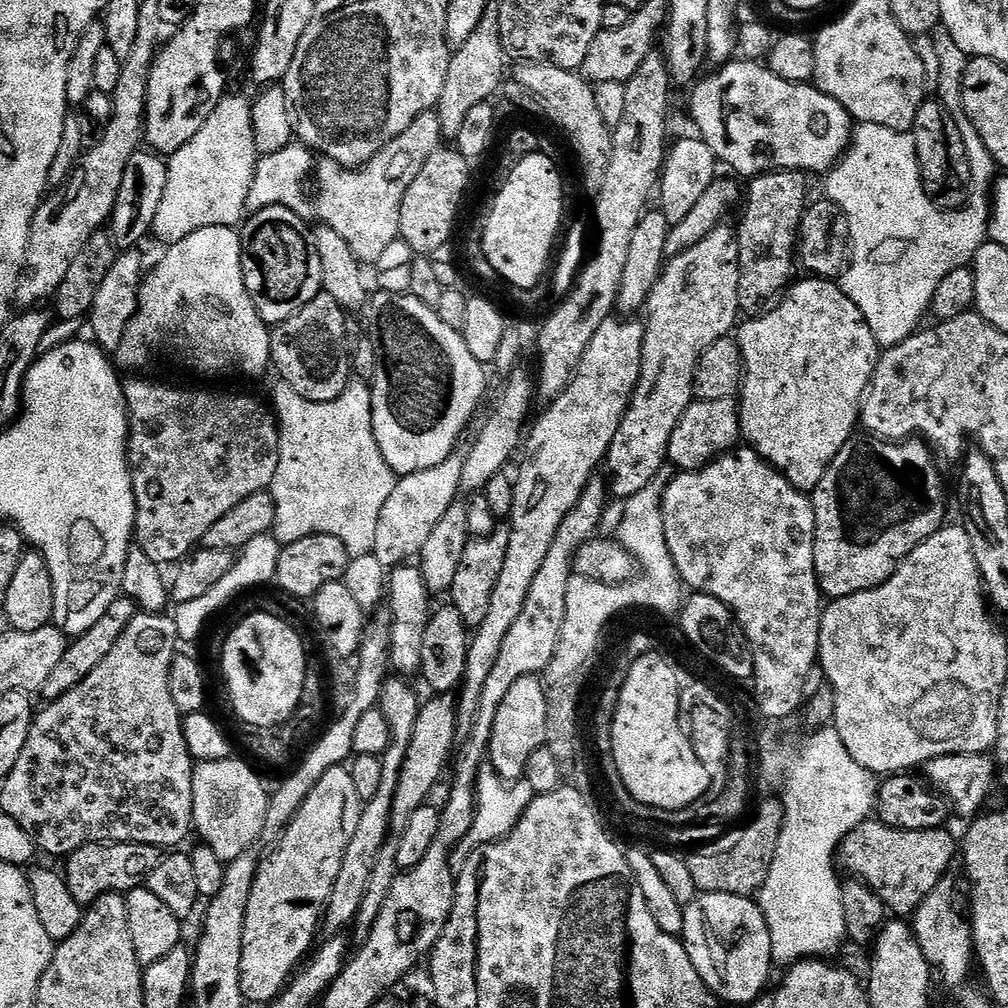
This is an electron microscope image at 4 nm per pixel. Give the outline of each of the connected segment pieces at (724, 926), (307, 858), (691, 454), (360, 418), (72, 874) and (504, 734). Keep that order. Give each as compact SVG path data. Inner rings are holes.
M709 892L697 895L696 900L687 904L684 909L682 943L690 962L694 962L694 970L698 970L702 982L711 990L717 1001L725 1000L728 1004L751 1006L766 992L768 979L772 976L772 968L774 969L774 961L770 950L770 930L755 899Z
M347 767L326 770L326 774L322 774L322 782L318 782L318 786L310 790L306 802L302 802L296 817L288 823L288 829L269 851L273 852L261 859L254 886L250 890L250 902L246 906L246 926L242 934L240 977L242 994L249 1005L271 1005L284 991L305 957L313 951L312 939L316 936L316 928L318 932L321 927L328 895L330 890L334 890L338 869L342 867L342 858L346 858L346 846L350 846L350 838L354 838L354 830L358 830L361 807L362 801L358 798L358 790L354 790L354 782Z
M696 398L686 410L686 414L682 414L682 422L674 426L674 434L670 434L668 460L673 469L693 472L703 468L717 456L733 451L741 440L740 409L735 399L702 400Z
M276 382L272 388L271 407L280 426L278 470L274 470L271 494L276 507L274 535L279 544L298 542L310 534L330 534L346 546L349 557L371 553L377 533L378 516L390 499L398 477L382 458L372 429L372 389L367 383L352 382L334 402L310 402L294 386Z
M87 844L68 855L65 863L68 865L62 868L62 875L74 901L81 906L90 906L111 892L127 894L141 887L154 866L158 866L161 855L161 849L145 844Z
M540 676L518 678L502 702L496 725L490 738L487 763L495 768L506 780L523 780L524 771L534 755L534 750L545 747L546 738L546 702L548 688Z

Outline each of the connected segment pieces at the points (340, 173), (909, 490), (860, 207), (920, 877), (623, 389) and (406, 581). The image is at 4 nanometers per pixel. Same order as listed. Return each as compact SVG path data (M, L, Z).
M433 110L418 114L398 138L378 150L378 154L360 168L344 168L315 148L293 142L277 153L261 155L257 159L246 209L249 213L270 206L294 210L294 214L302 219L317 225L325 224L342 234L361 262L375 262L382 258L386 246L398 239L402 198L406 198L410 182L414 182L422 166L426 166L426 158L442 147L444 139L442 122Z
M868 434L861 437L861 440L848 440L846 446L838 450L822 482L818 482L818 486L810 494L816 523L814 570L821 593L829 601L841 600L850 594L877 588L893 576L896 567L920 543L946 524L944 480L940 477L941 465L933 449L920 438L893 442L883 438L873 439Z
M873 124L859 125L852 133L851 147L840 157L840 161L830 169L826 179L828 179L827 199L840 207L843 219L848 221L846 240L850 245L850 259L847 268L844 269L842 287L845 294L854 302L854 306L858 306L858 310L862 310L862 318L866 318L866 322L870 326L874 338L879 342L881 349L893 348L894 345L902 343L906 338L910 338L921 327L920 319L924 315L926 317L929 315L932 299L934 298L934 290L938 290L938 282L942 282L942 278L946 278L946 274L950 274L950 270L967 268L975 261L976 249L981 248L986 243L985 213L984 216L980 213L980 208L975 202L969 203L966 211L945 210L936 207L932 203L932 199L924 193L924 187L920 181L920 167L918 166L916 143L914 142L912 133L886 130L886 126L874 126Z
M869 818L862 821L854 830L850 830L850 834L846 834L846 838L840 844L838 849L838 864L848 871L849 877L862 880L869 884L874 890L874 894L878 894L878 898L882 898L884 905L889 908L897 917L911 917L926 898L934 886L941 882L944 876L949 875L952 859L958 856L958 840L948 833L947 827L935 828L934 830L898 830L886 826L878 818Z
M616 314L608 316L606 322L598 326L594 338L590 338L590 346L586 346L586 354L582 354L582 362L566 390L547 405L548 409L540 417L535 417L536 425L534 420L527 433L528 461L516 476L514 510L507 525L510 546L506 548L506 563L490 594L490 611L482 626L471 633L468 642L466 674L458 692L460 738L467 738L472 733L486 678L490 678L494 664L498 662L506 634L510 634L514 622L522 615L530 586L554 543L558 526L562 526L566 514L578 506L578 498L582 498L586 486L597 475L596 467L605 463L610 442L614 442L614 434L618 434L618 426L622 426L622 418L638 386L643 341L643 319L621 318Z
M405 562L387 573L386 606L392 614L390 634L391 671L404 678L415 677L422 666L422 645L426 639L426 628L434 611L433 593L426 586L419 567L415 563Z

